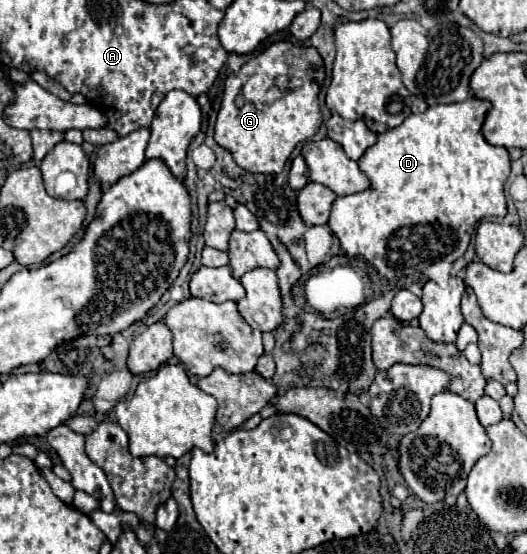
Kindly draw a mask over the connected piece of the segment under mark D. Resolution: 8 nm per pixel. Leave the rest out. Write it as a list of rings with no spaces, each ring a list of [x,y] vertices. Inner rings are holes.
[[[470,97],[462,103],[434,105],[424,113],[410,115],[402,125],[380,133],[378,141],[358,159],[360,171],[370,179],[366,191],[338,197],[328,219],[330,231],[338,237],[348,257],[362,257],[384,279],[394,281],[426,269],[436,261],[456,261],[464,255],[474,227],[484,217],[504,217],[504,181],[510,175],[510,155],[504,147],[494,147],[480,135],[490,105]]]

